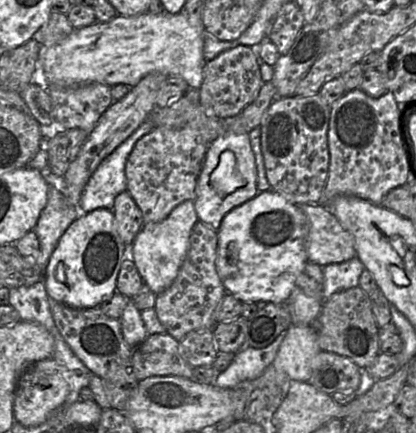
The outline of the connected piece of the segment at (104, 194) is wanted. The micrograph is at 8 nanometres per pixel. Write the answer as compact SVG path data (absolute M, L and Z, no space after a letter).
M148 118L107 157L90 176L82 192L78 208L89 213L97 208L112 210L116 196L126 190L125 163L135 143L153 129Z

